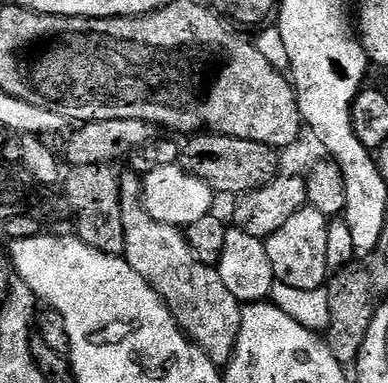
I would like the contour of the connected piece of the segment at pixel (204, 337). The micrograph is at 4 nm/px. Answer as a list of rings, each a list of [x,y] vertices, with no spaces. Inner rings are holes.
[[[126,173],[121,176],[121,181],[126,263],[148,281],[150,288],[165,301],[179,329],[209,355],[211,361],[219,365],[229,363],[240,333],[243,304],[224,289],[224,281],[220,281],[211,264],[201,263],[194,256],[179,228],[156,221],[142,207],[139,176]]]

